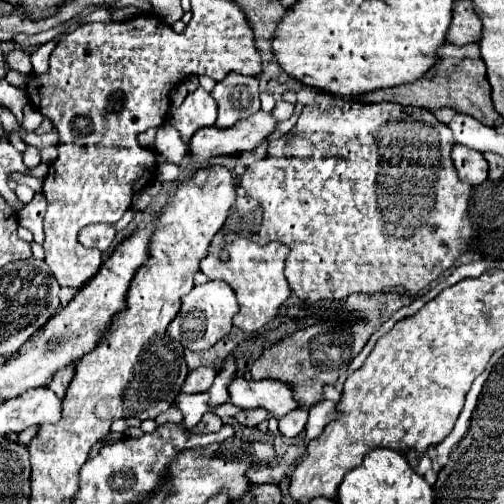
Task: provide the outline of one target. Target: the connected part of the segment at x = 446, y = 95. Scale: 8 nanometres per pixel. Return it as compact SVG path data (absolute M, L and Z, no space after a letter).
M445 43L443 49L439 49L439 63L435 63L435 69L431 73L423 75L423 81L415 81L411 85L399 85L395 89L377 89L375 93L365 93L363 97L357 97L355 101L365 101L365 103L383 103L383 101L393 101L401 103L405 107L423 107L429 111L441 109L441 107L451 107L459 113L471 115L487 125L493 125L497 121L497 113L491 101L491 85L485 75L485 63L479 55L479 45L469 43L469 45L451 45Z

